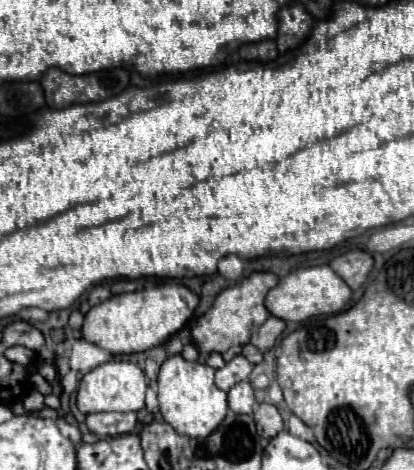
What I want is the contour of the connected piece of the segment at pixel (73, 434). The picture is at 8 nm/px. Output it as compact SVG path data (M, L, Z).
M57 420L57 428L61 430L61 434L65 436L65 438L69 438L69 440L73 440L73 444L81 444L81 432L79 432L79 428L77 426L71 426L71 424L67 424L65 420Z

